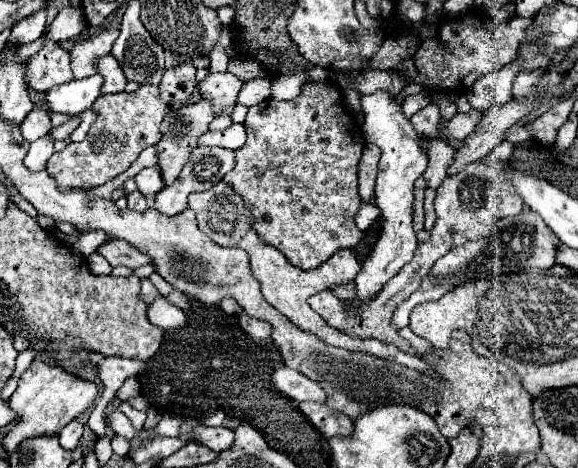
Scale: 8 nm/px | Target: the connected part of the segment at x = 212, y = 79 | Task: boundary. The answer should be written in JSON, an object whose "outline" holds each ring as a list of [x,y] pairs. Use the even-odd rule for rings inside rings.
{"outline":[[[209,73],[199,83],[199,95],[211,101],[213,117],[219,117],[223,111],[233,109],[237,105],[237,95],[243,87],[243,81],[237,79],[233,73]]]}

